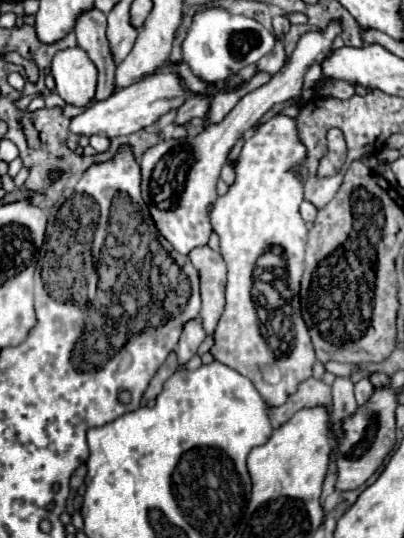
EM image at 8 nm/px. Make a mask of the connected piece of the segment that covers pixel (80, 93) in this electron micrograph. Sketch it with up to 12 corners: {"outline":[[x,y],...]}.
{"outline":[[80,46],[54,54],[50,68],[66,104],[94,98],[98,70]]}

